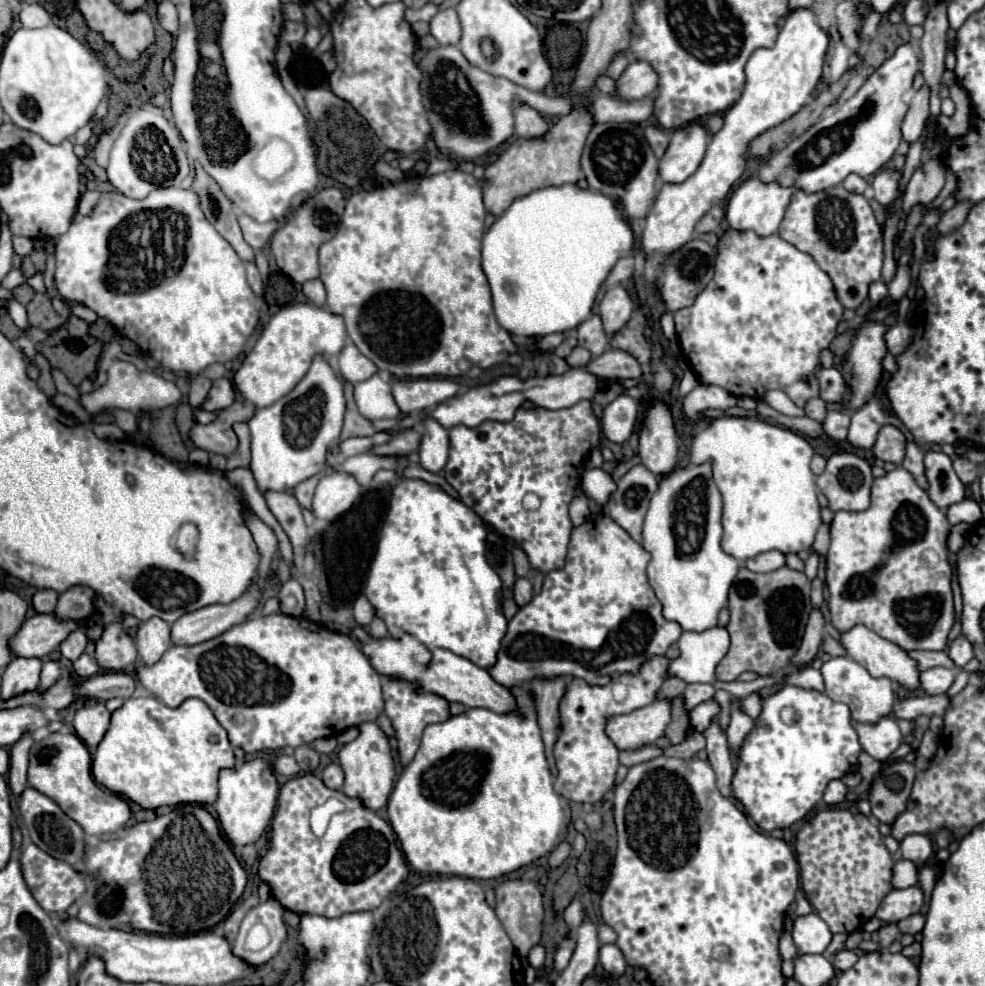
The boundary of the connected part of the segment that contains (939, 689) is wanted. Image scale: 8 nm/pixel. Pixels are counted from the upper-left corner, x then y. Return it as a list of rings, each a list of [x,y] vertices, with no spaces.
[[[933,667],[921,673],[921,689],[927,695],[941,695],[941,693],[947,693],[953,679],[955,679],[955,673],[951,669]]]

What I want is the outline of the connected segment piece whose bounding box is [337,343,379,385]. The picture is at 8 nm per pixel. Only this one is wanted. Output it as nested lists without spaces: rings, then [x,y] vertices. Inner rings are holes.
[[[353,343],[345,345],[345,349],[339,353],[337,365],[339,365],[341,375],[353,385],[373,377],[375,373],[379,373],[375,363],[371,363],[371,359],[367,359]]]

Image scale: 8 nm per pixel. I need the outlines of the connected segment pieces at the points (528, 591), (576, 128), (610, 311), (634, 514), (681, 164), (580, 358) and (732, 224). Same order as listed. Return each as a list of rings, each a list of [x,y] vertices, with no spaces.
[[[527,577],[517,579],[517,583],[515,583],[515,587],[513,587],[513,597],[515,597],[515,603],[517,603],[519,607],[523,607],[523,605],[527,605],[527,603],[531,601],[531,597],[533,597],[533,587],[531,587],[531,581],[529,581]]]
[[[577,107],[571,115],[561,117],[555,125],[551,125],[549,133],[539,139],[515,139],[501,157],[485,169],[483,177],[483,201],[485,209],[499,217],[515,199],[529,195],[531,191],[545,187],[561,187],[567,183],[577,183],[581,175],[579,159],[583,153],[585,139],[591,131],[591,115]]]
[[[617,285],[605,293],[603,301],[599,303],[599,315],[609,339],[629,321],[633,307],[635,303],[625,287]]]
[[[637,463],[617,481],[617,491],[611,495],[607,503],[609,515],[635,541],[641,541],[643,519],[657,485],[657,477],[643,463]]]
[[[693,121],[677,131],[669,141],[665,155],[659,159],[659,179],[663,183],[683,183],[693,175],[707,151],[709,133],[701,123]]]
[[[575,347],[571,351],[571,355],[565,357],[565,361],[567,361],[569,367],[583,367],[583,365],[587,365],[591,361],[591,353],[587,349],[583,349],[583,347]]]
[[[757,177],[749,179],[749,181],[743,181],[739,185],[739,189],[733,191],[733,195],[729,197],[729,203],[727,203],[727,223],[729,223],[729,229],[735,229],[735,231],[753,231],[757,233],[759,237],[769,237],[773,233],[777,233],[779,229],[779,223],[783,219],[783,213],[789,205],[789,197],[793,195],[793,187],[785,189],[785,187],[779,187],[777,183],[759,183]]]

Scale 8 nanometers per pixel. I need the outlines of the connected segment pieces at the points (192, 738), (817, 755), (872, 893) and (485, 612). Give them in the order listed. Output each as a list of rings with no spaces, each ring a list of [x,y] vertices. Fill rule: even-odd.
[[[131,697],[121,709],[111,713],[111,725],[97,747],[93,759],[93,775],[97,783],[109,791],[131,799],[143,809],[157,809],[161,805],[199,803],[213,805],[217,799],[217,775],[221,769],[235,767],[233,747],[227,731],[219,725],[211,709],[201,699],[187,699],[181,707],[171,709],[155,697]]]
[[[786,685],[762,700],[762,711],[753,731],[747,735],[737,771],[733,777],[735,799],[745,805],[749,817],[763,829],[785,829],[805,815],[823,799],[823,791],[831,779],[841,779],[845,773],[855,771],[861,745],[855,729],[851,727],[851,713],[845,703],[834,702],[823,693]]]
[[[837,807],[817,811],[813,817],[805,819],[801,829],[797,831],[795,851],[801,867],[801,887],[805,891],[805,897],[813,905],[813,911],[819,913],[819,917],[829,925],[833,933],[853,933],[861,929],[863,923],[875,915],[883,895],[887,895],[893,889],[893,859],[887,847],[883,845],[877,825],[861,813],[853,815],[847,809]]]
[[[397,477],[391,483],[389,511],[379,533],[365,597],[375,607],[377,617],[385,621],[393,639],[409,633],[423,645],[467,657],[477,667],[489,669],[497,663],[497,651],[507,633],[507,619],[501,607],[501,579],[485,559],[485,537],[485,521],[439,485],[407,477]]]

